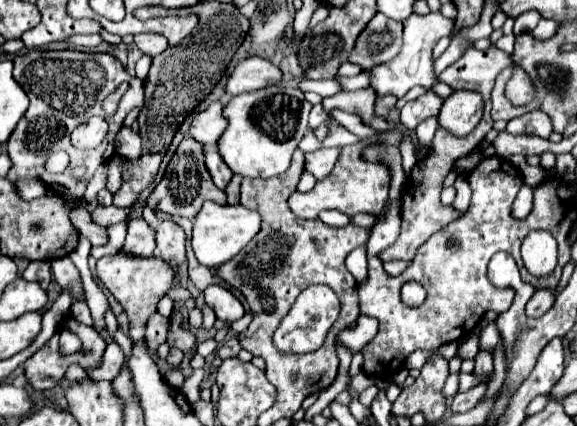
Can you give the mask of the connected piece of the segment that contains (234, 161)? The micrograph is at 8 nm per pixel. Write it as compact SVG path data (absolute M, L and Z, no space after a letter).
M272 85L272 87L264 87L260 91L250 91L244 95L236 95L228 101L228 105L224 107L222 115L228 121L228 127L224 131L224 135L218 139L218 153L224 159L224 163L230 167L232 173L242 175L242 177L274 177L274 175L282 175L288 167L290 167L290 157L296 151L296 145L300 143L300 139L304 137L306 129L308 129L308 113L310 113L312 105L304 99L304 93L296 87L290 85Z

